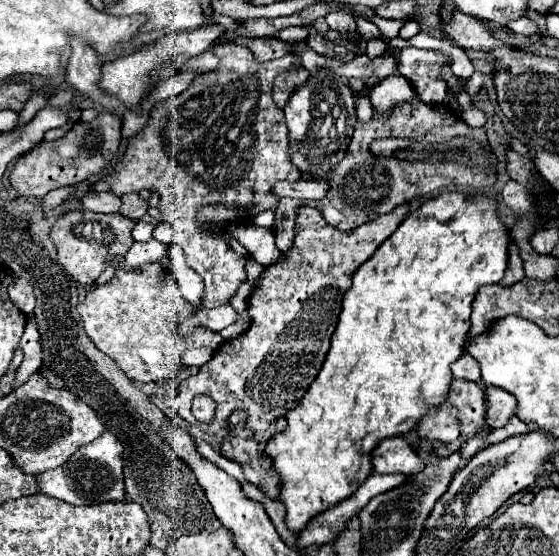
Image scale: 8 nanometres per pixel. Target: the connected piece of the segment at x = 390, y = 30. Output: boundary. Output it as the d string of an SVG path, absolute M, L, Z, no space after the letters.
M381 17L365 18L365 19L374 23L382 33L383 37L389 39L397 37L401 27L407 21L407 20L384 19Z

